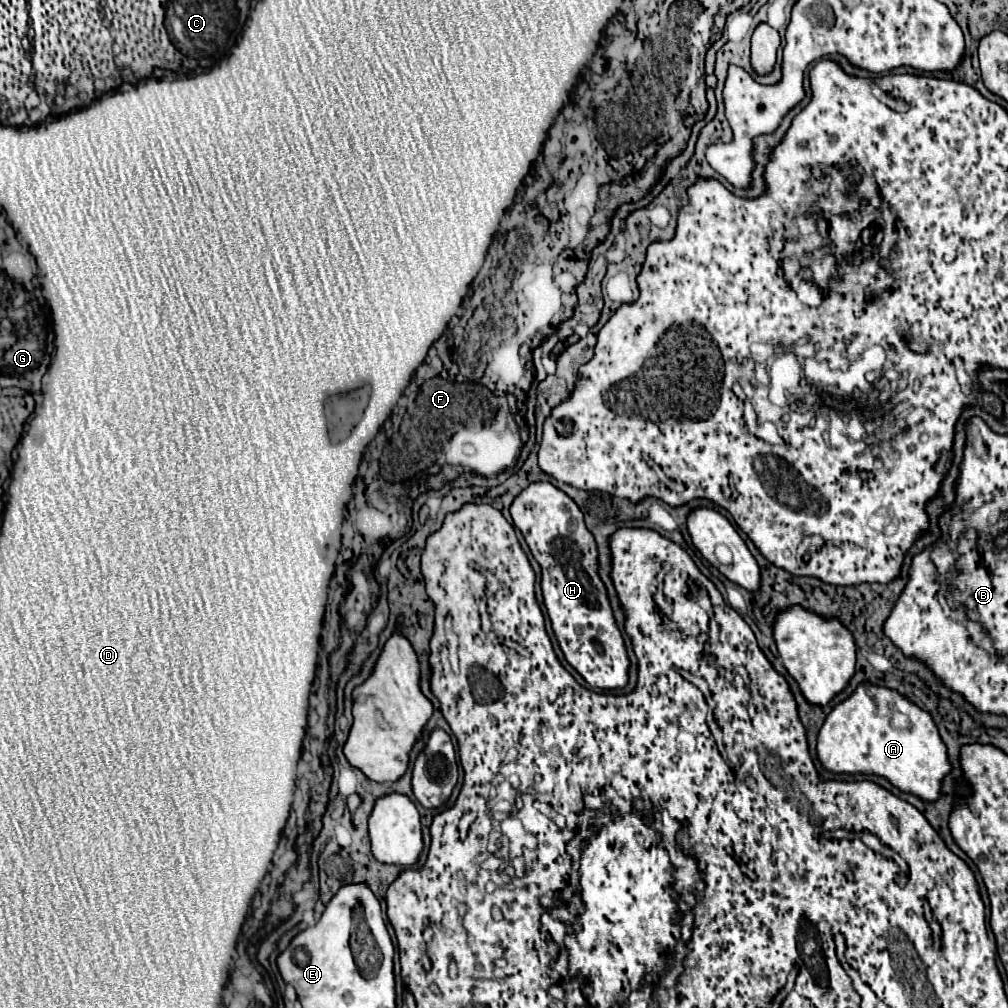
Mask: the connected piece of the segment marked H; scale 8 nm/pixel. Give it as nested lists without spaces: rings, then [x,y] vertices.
[[[549,481],[531,483],[511,505],[511,517],[521,529],[533,557],[543,569],[545,607],[569,665],[597,689],[623,689],[629,683],[629,655],[615,623],[605,583],[599,577],[595,537],[583,523],[577,503]]]

